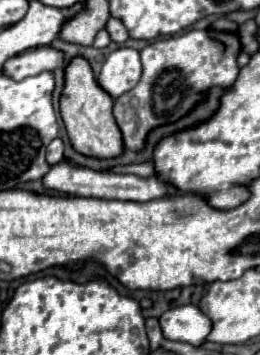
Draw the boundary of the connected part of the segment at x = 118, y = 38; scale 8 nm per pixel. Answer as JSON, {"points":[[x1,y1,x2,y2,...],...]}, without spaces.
{"points":[[110,18,110,20,108,20,108,24,106,24,106,30,108,30,110,38,112,38,114,42,118,42,118,44,122,44,122,42,126,42,126,40,130,38,130,34,128,34,126,26,124,26,118,18]]}

